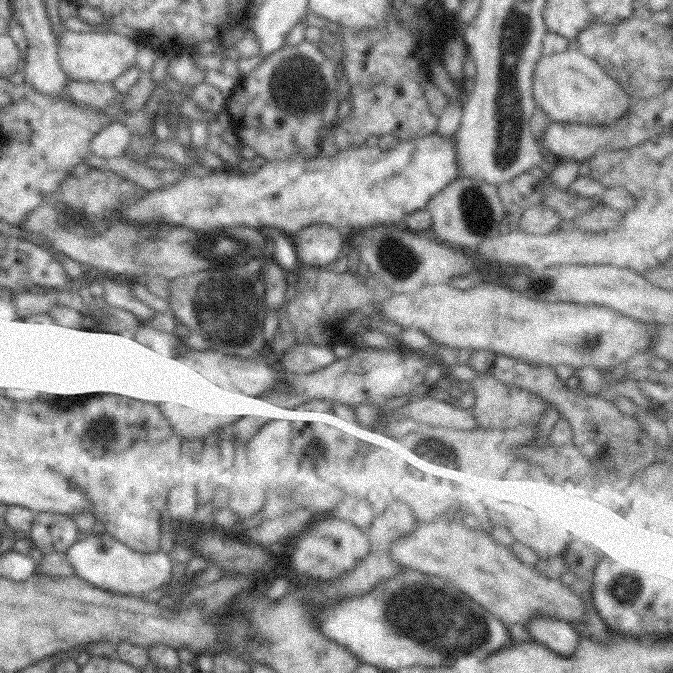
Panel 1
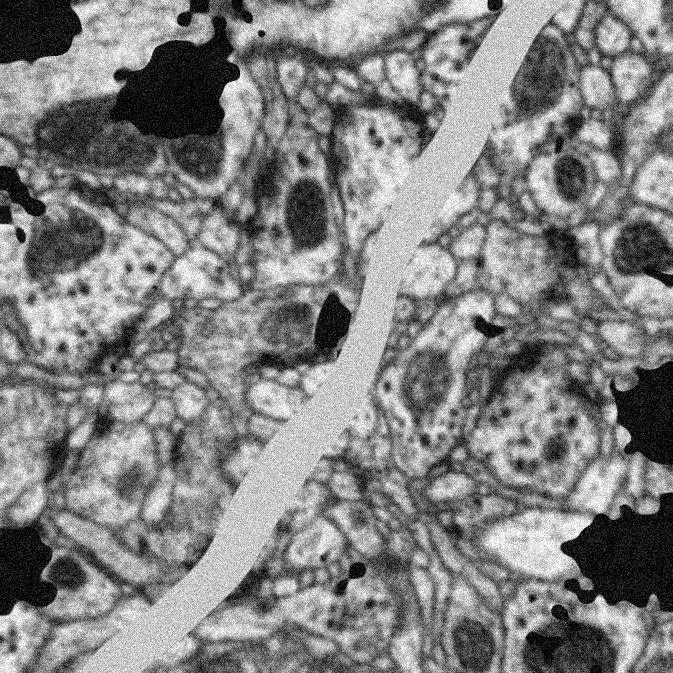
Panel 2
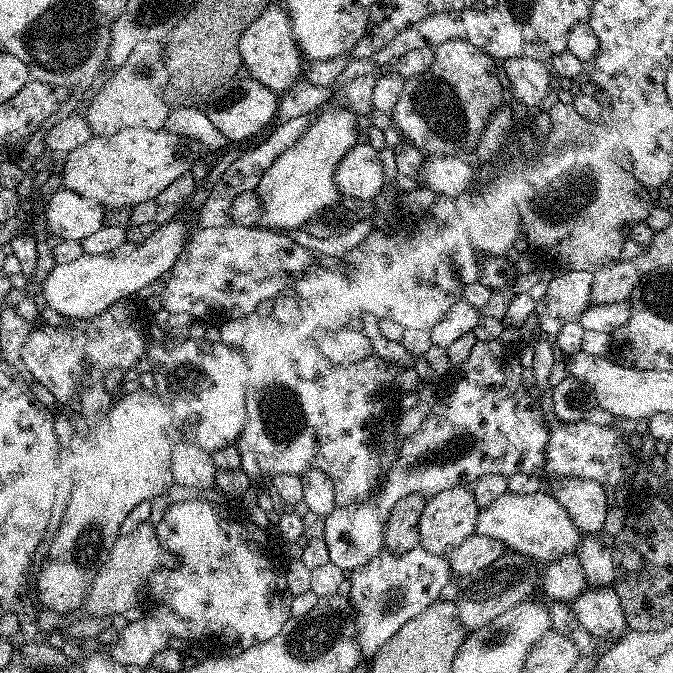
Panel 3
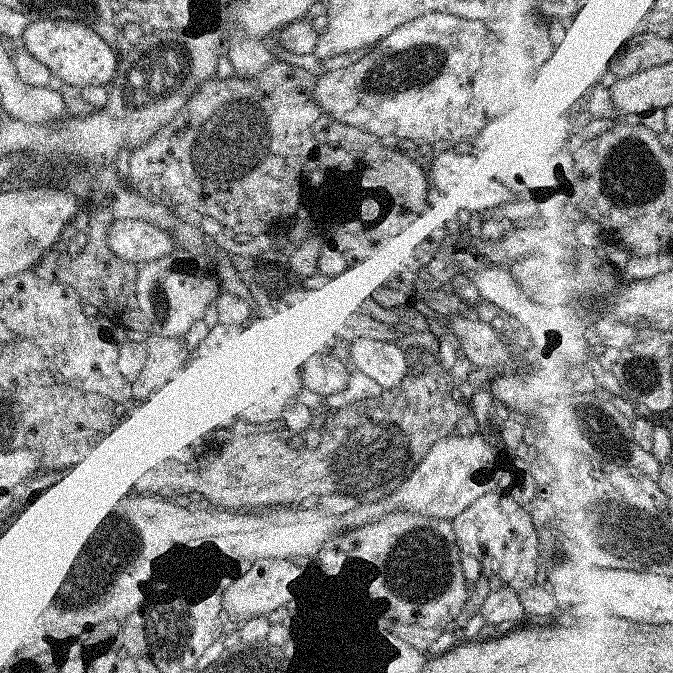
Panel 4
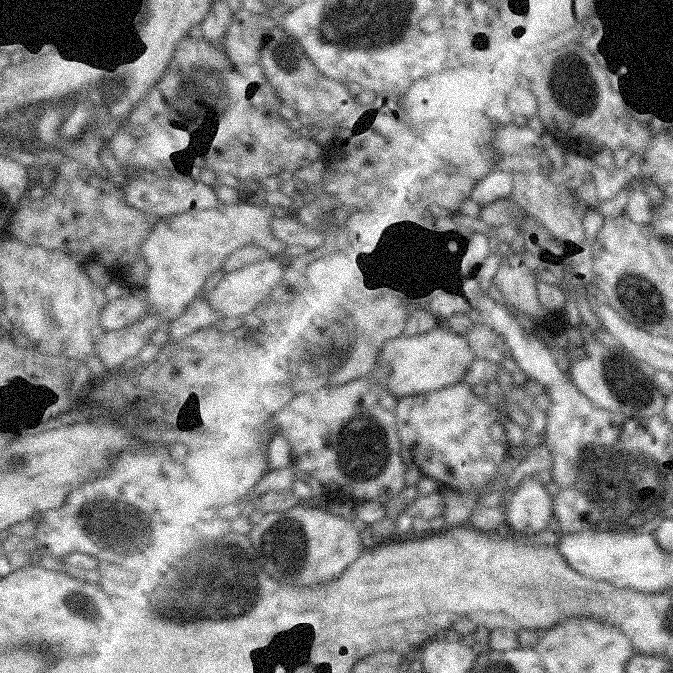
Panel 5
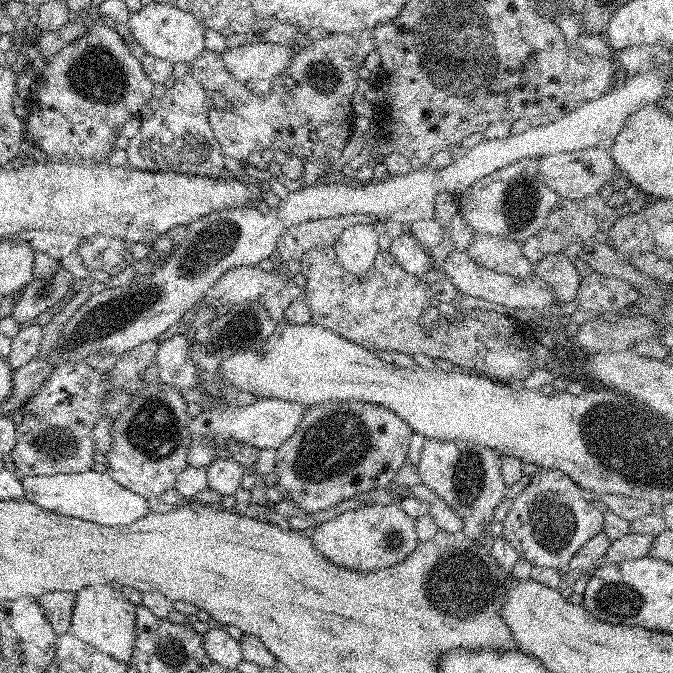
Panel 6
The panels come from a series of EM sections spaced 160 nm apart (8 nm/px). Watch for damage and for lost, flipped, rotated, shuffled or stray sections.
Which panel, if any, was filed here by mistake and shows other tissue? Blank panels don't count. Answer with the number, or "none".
3

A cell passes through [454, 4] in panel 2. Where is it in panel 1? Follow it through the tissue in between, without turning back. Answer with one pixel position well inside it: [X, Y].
[100, 560]

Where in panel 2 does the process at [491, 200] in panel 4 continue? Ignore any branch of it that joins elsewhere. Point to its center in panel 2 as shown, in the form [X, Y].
[595, 488]

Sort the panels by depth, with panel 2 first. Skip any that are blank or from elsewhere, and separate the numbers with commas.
2, 5, 4, 6, 1

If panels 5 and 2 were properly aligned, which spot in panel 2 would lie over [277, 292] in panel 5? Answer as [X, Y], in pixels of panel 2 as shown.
[275, 383]

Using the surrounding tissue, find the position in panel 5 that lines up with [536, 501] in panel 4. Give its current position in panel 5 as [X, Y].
[510, 415]

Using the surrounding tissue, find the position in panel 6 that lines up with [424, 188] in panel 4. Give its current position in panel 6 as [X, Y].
[268, 80]

